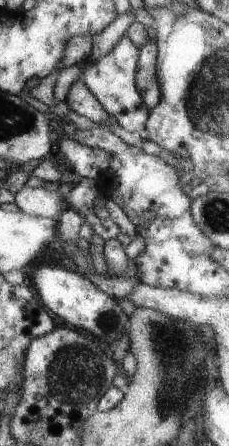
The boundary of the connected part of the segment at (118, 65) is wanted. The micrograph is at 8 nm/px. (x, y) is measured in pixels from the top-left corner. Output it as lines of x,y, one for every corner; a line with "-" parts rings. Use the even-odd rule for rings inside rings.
124,35
113,50
98,58
96,62
88,62
82,66
82,74
78,80
94,94
98,102
110,116
116,118
116,122
128,132
141,134
146,128
146,121
149,117
149,108
144,106
144,101
136,88
135,76
138,68
138,48

